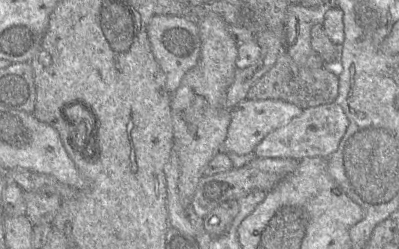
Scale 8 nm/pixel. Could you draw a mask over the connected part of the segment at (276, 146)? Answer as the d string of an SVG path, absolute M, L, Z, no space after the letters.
M336 102L303 109L298 117L267 134L254 149L253 157L296 160L306 157L329 158L337 150L348 124L348 118Z

